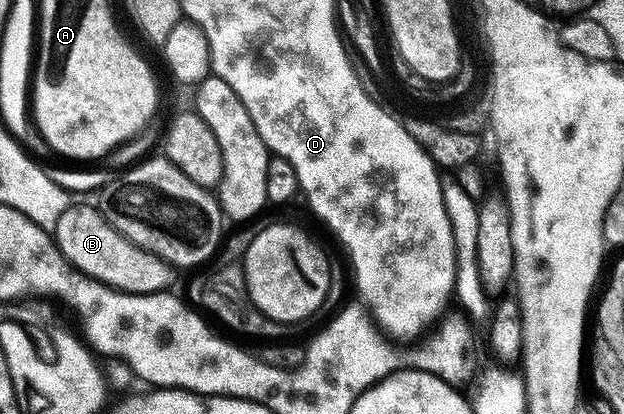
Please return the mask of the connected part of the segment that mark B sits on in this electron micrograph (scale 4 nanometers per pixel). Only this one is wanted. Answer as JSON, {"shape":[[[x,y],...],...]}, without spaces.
{"shape":[[[74,203],[62,213],[54,230],[54,240],[61,250],[63,256],[77,270],[83,272],[85,276],[96,279],[106,285],[109,285],[119,291],[134,294],[148,294],[163,292],[172,281],[173,266],[165,264],[160,257],[145,251],[142,248],[130,243],[104,216],[101,215],[97,206],[80,205]]]}

